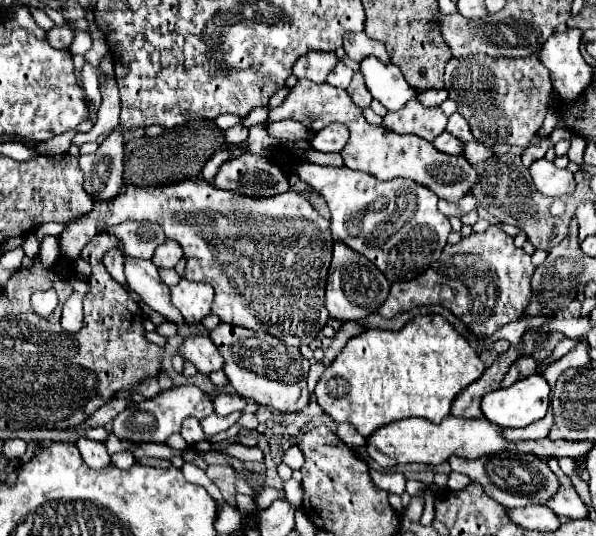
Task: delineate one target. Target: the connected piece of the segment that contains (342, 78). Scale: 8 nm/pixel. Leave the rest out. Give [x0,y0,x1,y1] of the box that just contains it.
[327,61,353,89]

